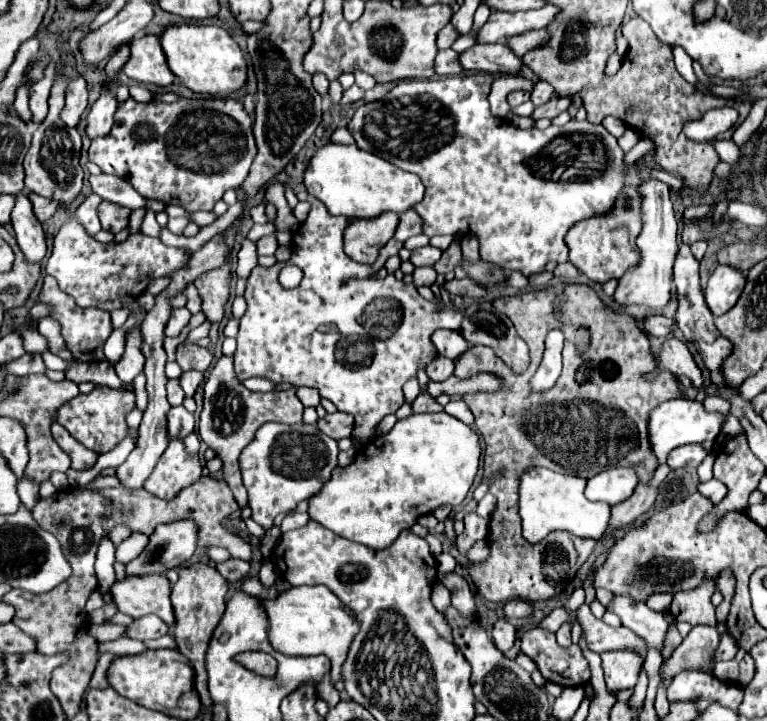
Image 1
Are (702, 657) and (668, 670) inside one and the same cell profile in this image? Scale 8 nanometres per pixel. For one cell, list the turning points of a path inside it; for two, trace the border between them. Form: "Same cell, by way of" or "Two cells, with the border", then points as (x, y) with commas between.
Same cell, by way of (685, 663)

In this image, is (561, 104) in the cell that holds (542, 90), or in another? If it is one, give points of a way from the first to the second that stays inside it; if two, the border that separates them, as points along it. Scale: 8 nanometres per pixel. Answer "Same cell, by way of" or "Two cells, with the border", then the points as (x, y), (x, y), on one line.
Two cells, with the border (536, 107), (541, 106), (546, 102), (549, 102), (555, 95)

